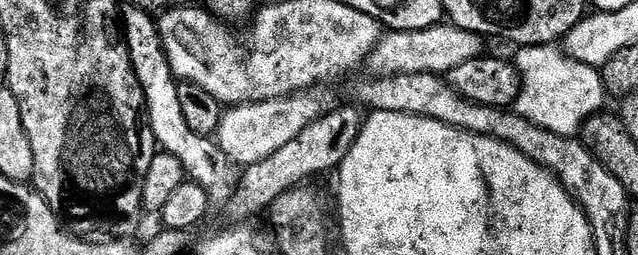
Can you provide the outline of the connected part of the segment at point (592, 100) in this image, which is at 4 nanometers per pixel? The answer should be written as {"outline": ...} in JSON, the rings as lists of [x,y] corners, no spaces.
{"outline":[[[559,46],[522,47],[515,52],[516,72],[520,75],[520,92],[516,97],[516,114],[550,133],[575,136],[584,122],[605,110],[606,84],[595,67],[580,63]]]}

